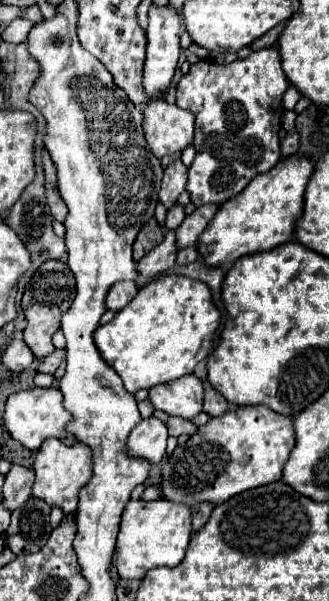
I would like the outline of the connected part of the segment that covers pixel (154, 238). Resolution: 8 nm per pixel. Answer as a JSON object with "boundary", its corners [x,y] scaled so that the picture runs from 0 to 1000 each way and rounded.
{"boundary":[[[459,363],[422,386],[416,393],[416,403],[404,406],[404,429],[410,433],[429,433],[429,426],[441,426],[447,419],[459,419],[489,399],[495,399],[502,386],[495,379],[477,373],[471,363]]]}

